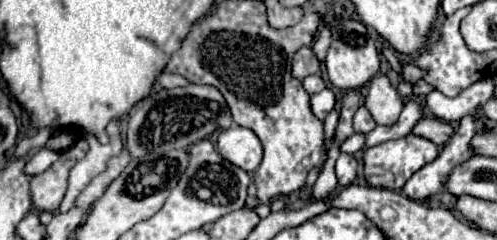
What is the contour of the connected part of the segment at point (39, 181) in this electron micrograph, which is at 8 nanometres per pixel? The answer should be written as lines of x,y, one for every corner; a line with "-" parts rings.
79,140
75,146
63,152
49,170
33,178
31,198
35,208
47,210
47,212
55,212
59,208
67,190
69,168
73,168
87,154
87,150
89,150
89,144
85,140

